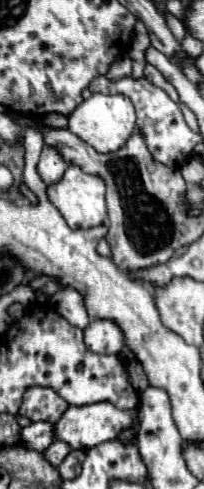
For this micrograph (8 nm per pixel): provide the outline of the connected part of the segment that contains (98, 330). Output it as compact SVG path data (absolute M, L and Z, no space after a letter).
M93 320L85 328L85 344L97 354L119 354L125 340L115 320Z

